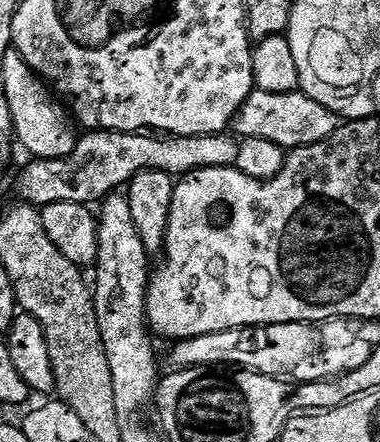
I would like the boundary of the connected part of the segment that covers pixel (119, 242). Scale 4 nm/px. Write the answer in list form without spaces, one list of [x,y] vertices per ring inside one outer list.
[[[110,194],[100,201],[99,208],[97,263],[92,273],[93,280],[91,276],[93,310],[111,368],[114,406],[117,407],[118,417],[125,418],[148,400],[150,403],[159,383],[154,364],[157,358],[153,353],[154,341],[145,318],[145,293],[151,275],[151,258],[145,251],[139,232],[135,230],[128,195]]]

